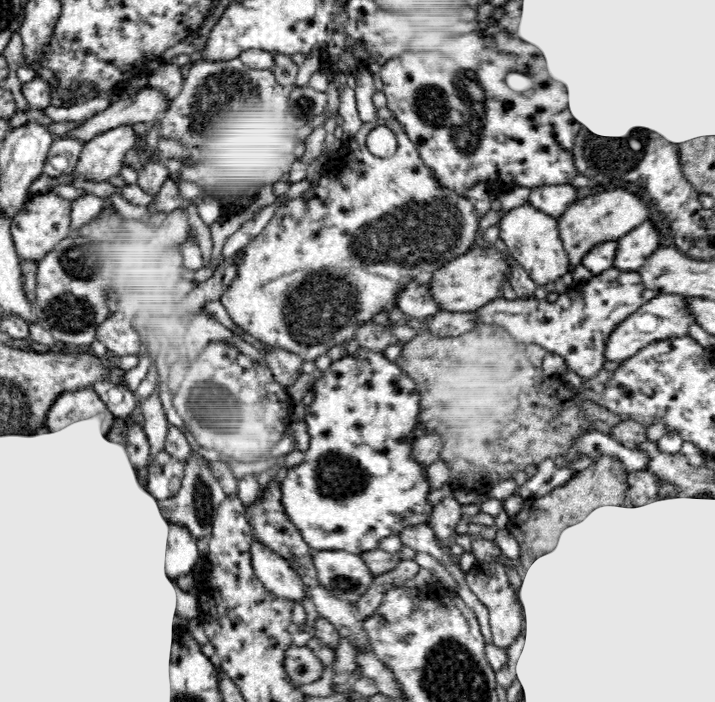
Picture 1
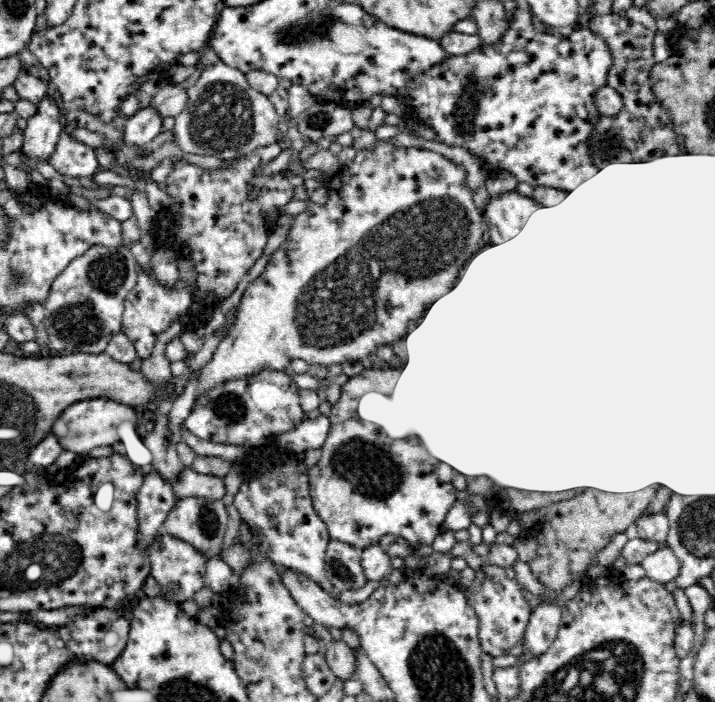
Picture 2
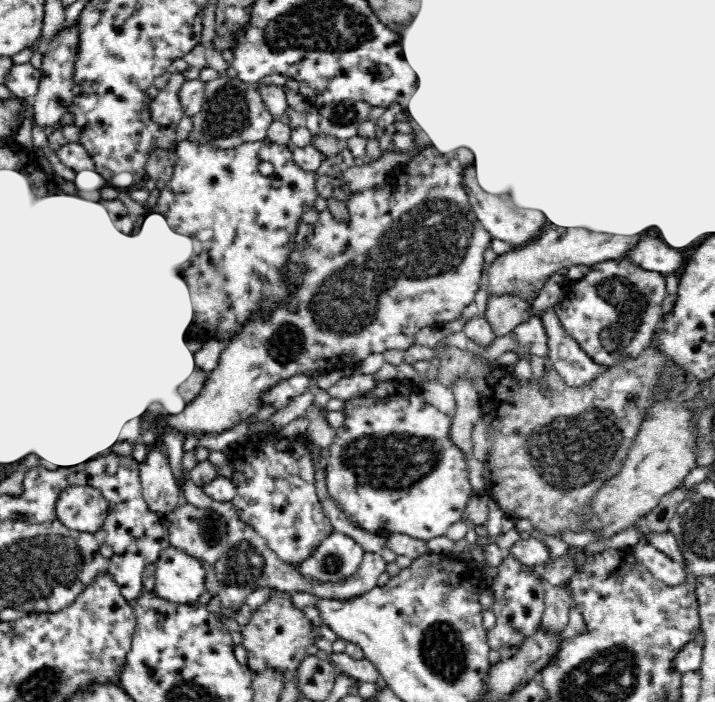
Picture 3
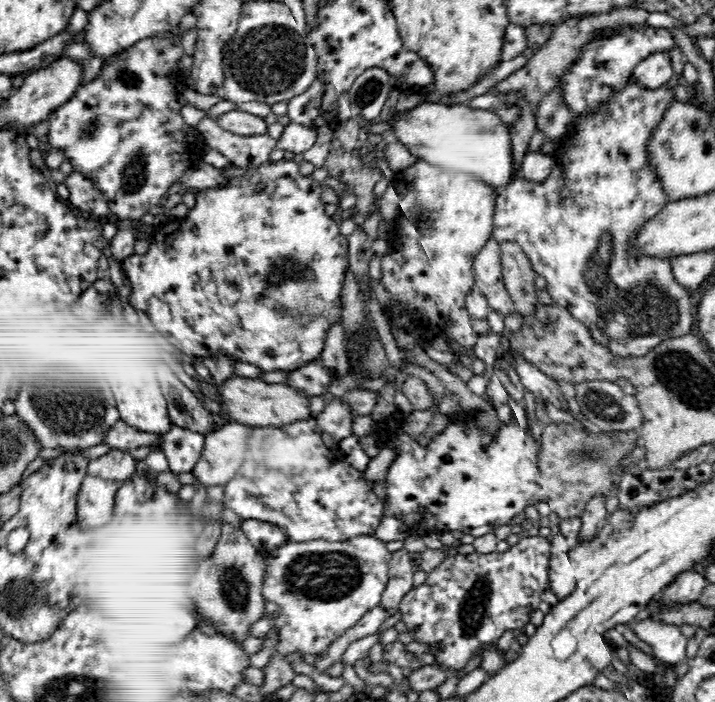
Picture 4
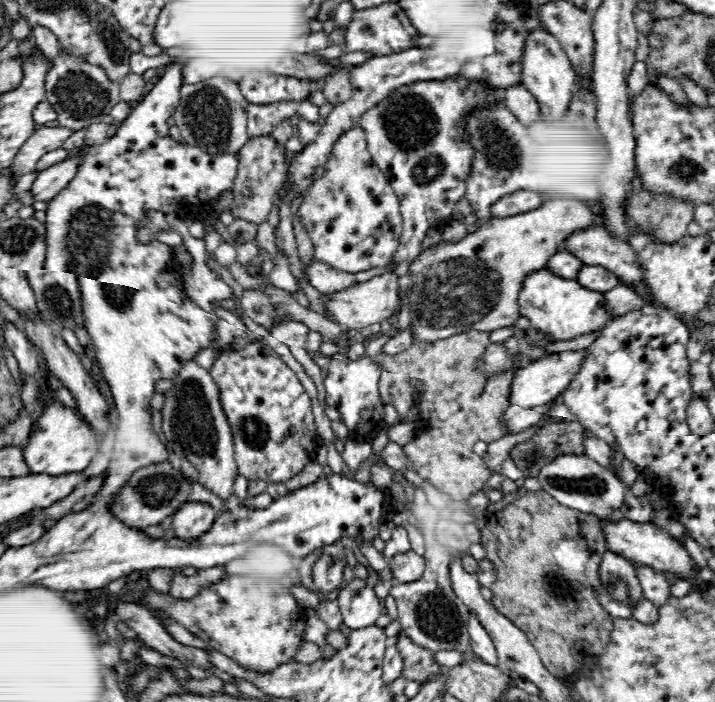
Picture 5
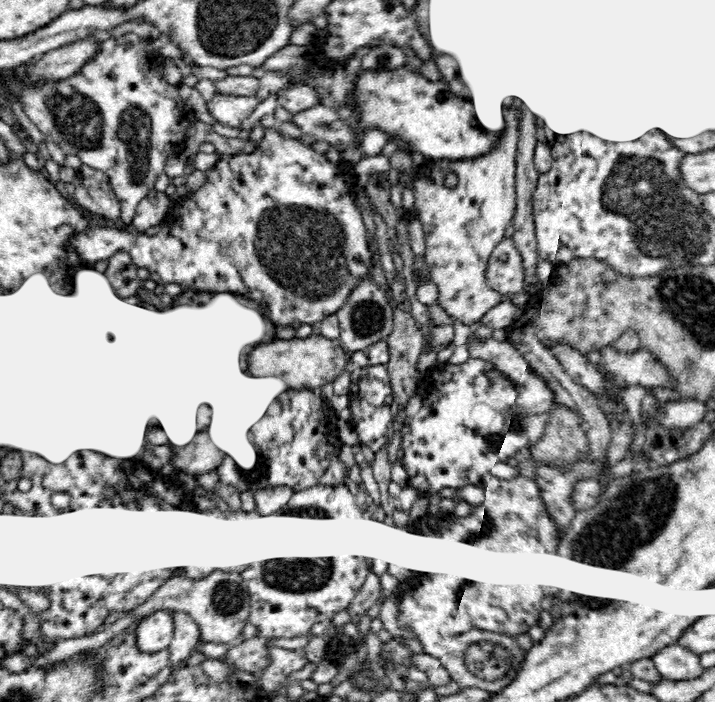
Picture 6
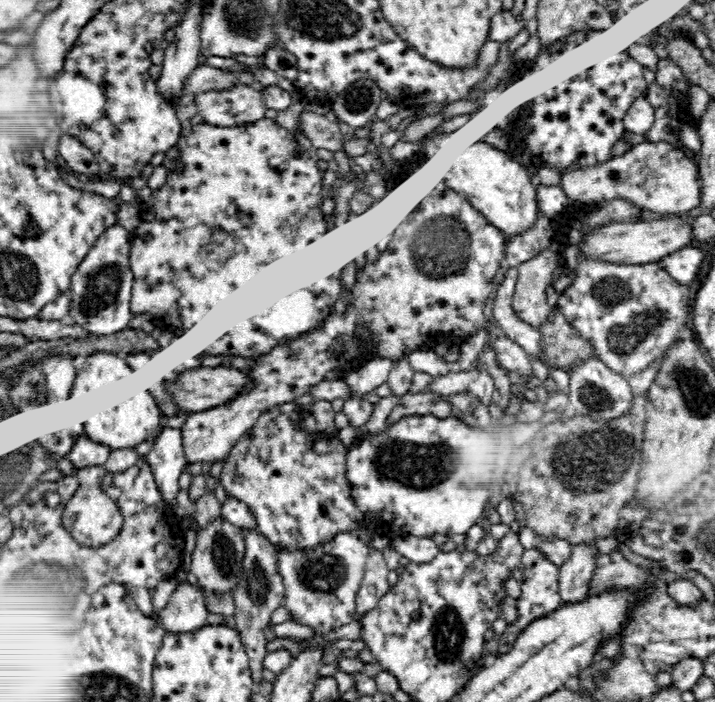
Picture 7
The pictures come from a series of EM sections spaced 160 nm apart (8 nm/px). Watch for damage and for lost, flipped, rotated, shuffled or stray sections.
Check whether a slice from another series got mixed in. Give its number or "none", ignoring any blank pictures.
none

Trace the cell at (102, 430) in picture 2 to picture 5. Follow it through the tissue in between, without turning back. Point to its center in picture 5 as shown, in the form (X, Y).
(59, 444)

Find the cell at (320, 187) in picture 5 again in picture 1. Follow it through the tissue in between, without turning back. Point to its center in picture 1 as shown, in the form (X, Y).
(326, 263)

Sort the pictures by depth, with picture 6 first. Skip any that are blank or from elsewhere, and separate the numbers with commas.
6, 4, 7, 3, 2, 1, 5

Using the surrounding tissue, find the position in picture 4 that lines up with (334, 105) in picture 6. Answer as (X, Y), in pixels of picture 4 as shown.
(345, 148)

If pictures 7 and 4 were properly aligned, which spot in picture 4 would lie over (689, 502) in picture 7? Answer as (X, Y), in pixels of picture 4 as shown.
(683, 491)

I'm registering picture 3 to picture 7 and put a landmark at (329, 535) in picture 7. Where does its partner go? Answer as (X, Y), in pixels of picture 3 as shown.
(323, 526)

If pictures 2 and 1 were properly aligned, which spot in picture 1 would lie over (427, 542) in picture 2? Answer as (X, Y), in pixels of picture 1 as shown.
(434, 535)

